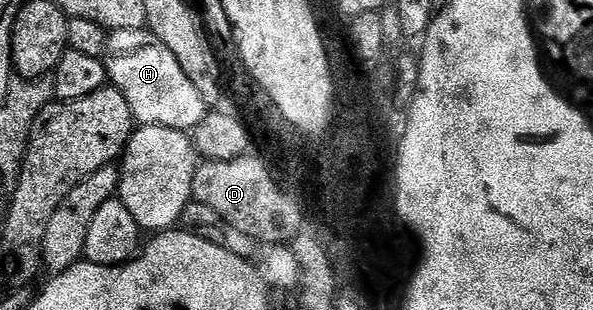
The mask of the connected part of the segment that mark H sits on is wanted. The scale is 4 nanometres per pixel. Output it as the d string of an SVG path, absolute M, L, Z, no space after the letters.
M145 28L110 31L103 59L108 83L127 98L127 106L131 106L131 114L138 125L158 124L189 132L203 122L207 111L203 98L195 86L191 86L187 74L183 74L183 66L175 62L175 54L171 54L152 32Z

